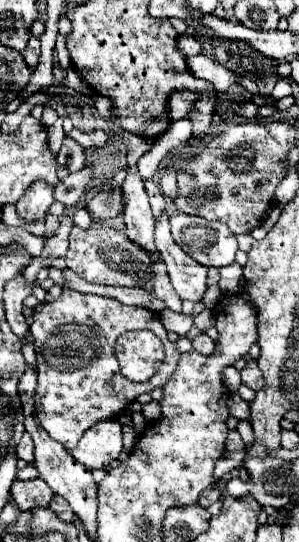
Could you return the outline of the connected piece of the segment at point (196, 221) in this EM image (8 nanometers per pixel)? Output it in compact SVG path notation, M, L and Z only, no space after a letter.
M174 214L170 216L172 238L182 250L188 250L196 262L204 266L230 266L238 252L236 236L224 222L206 220L202 216Z

